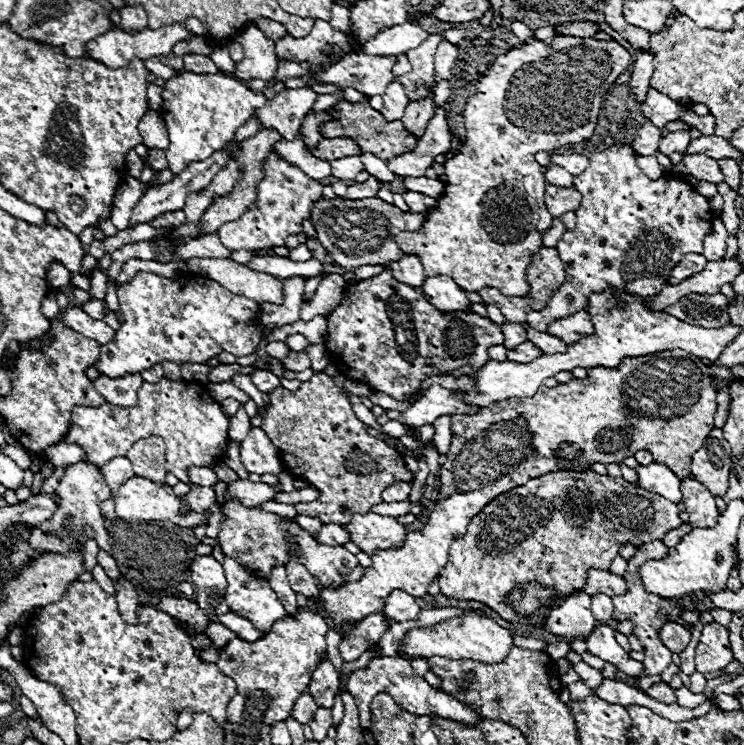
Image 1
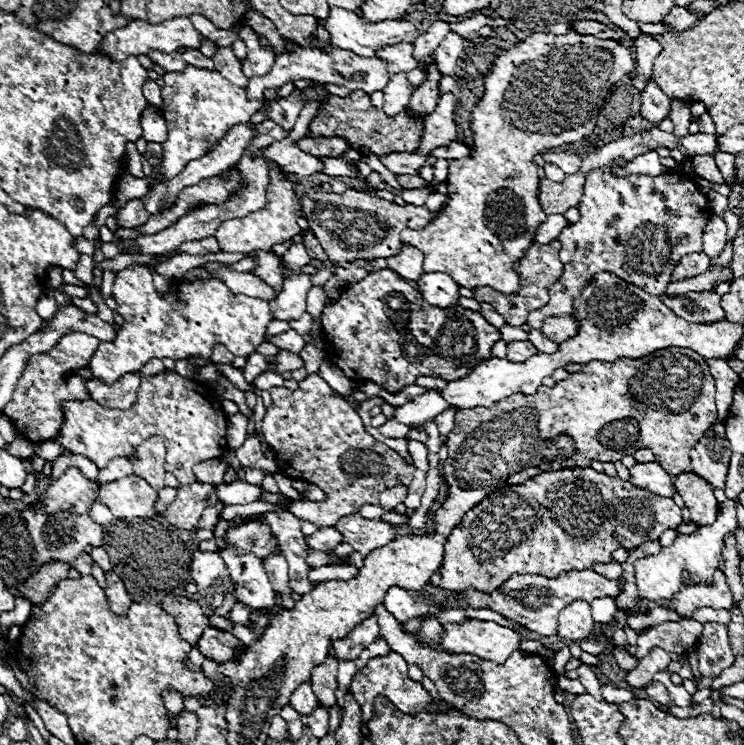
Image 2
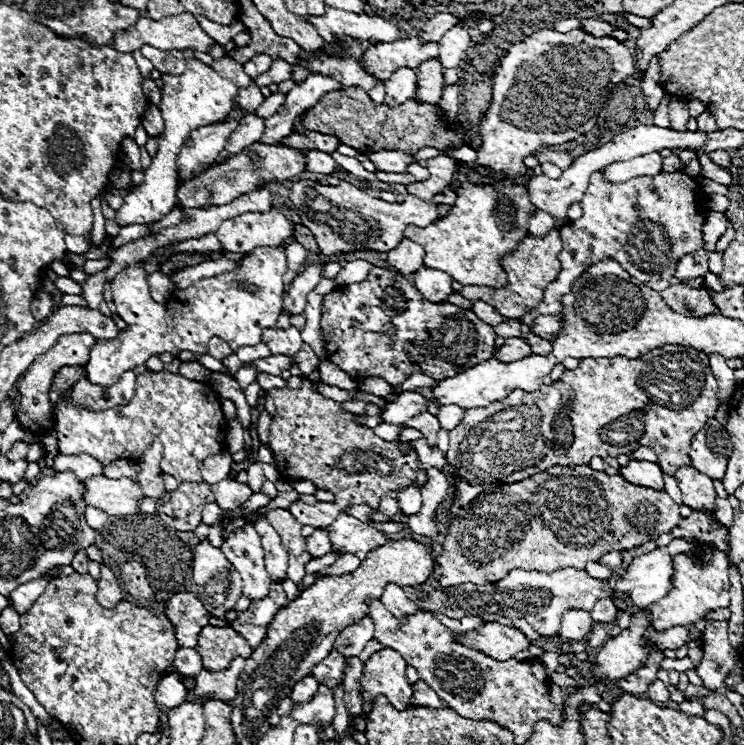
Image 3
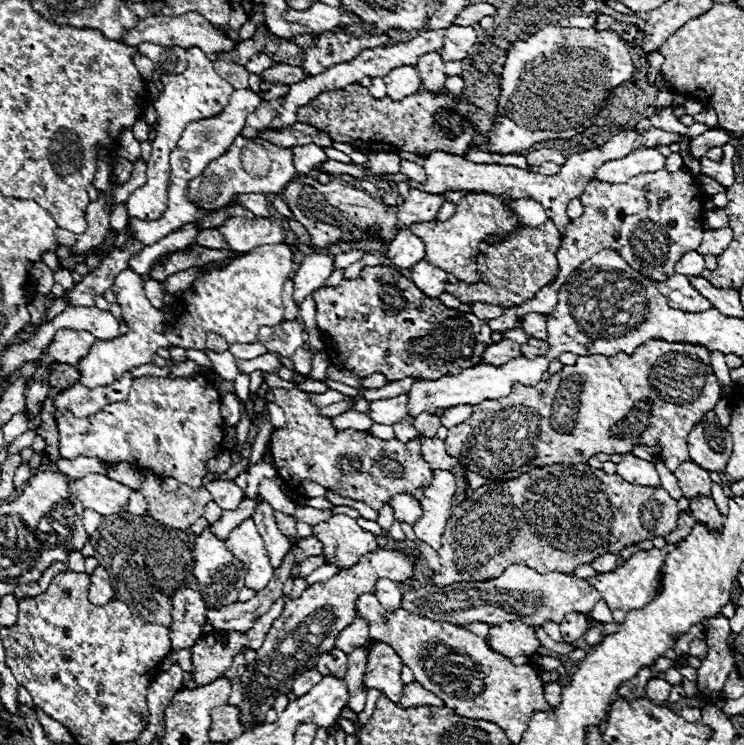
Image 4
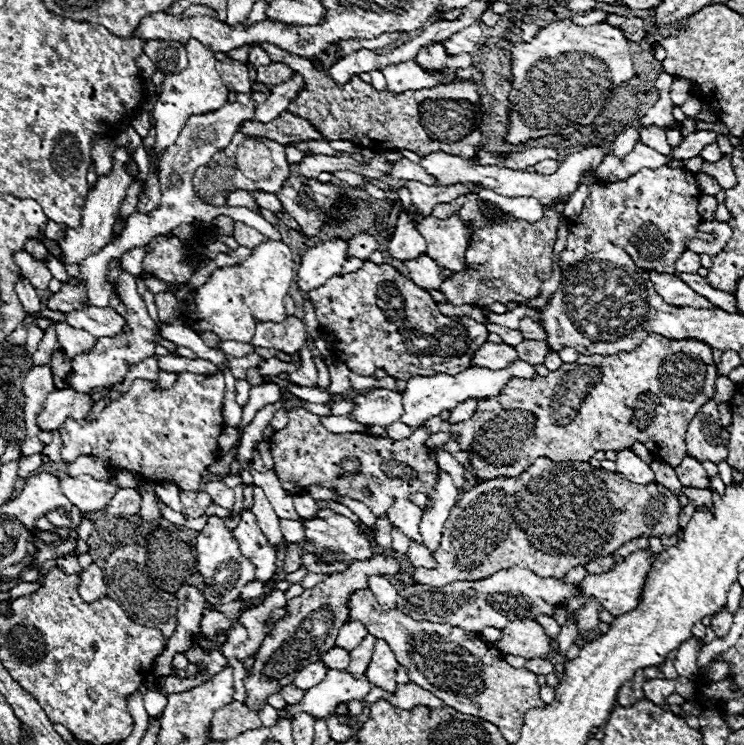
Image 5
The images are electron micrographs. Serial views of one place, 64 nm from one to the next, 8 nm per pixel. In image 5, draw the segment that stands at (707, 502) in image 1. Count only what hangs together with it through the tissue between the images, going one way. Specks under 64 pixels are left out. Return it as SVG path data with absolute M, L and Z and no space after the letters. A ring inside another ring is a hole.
M686 456L678 468L674 468L676 474L678 474L678 480L684 484L684 486L690 486L690 488L706 488L708 484L708 474L706 470L702 468L702 464L698 460L694 460L692 456Z

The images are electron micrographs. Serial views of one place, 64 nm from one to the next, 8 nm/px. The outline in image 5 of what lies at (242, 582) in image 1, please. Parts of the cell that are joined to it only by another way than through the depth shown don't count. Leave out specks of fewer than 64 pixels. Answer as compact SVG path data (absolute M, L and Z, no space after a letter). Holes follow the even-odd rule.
M246 510L240 516L240 524L234 530L236 540L240 542L240 552L256 564L256 580L268 582L276 570L276 548L270 546L268 538L258 526L256 516Z

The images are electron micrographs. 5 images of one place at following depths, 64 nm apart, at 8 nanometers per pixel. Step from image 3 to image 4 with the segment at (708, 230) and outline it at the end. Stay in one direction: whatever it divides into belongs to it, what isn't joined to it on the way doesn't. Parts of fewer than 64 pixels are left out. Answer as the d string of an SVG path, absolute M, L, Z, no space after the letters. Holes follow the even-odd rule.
M716 208L706 212L706 226L704 228L722 228L728 226L728 216L724 212L724 208Z

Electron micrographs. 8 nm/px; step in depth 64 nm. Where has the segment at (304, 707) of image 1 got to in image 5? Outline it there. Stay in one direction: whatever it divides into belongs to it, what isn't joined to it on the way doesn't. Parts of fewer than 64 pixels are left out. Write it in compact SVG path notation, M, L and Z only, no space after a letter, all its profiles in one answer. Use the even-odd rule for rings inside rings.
M316 660L316 662L310 662L306 664L296 676L294 676L294 686L302 688L302 690L308 690L312 688L314 684L318 684L324 676L326 676L326 666L322 666L322 660Z

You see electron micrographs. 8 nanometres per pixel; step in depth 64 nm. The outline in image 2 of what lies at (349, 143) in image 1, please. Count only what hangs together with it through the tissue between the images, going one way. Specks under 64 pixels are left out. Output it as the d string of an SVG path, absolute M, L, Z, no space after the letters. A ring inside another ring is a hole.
M312 134L300 138L296 146L300 146L300 150L304 150L306 154L328 156L328 158L338 158L346 148L350 148L348 142L342 138L324 138L324 136L312 136Z

